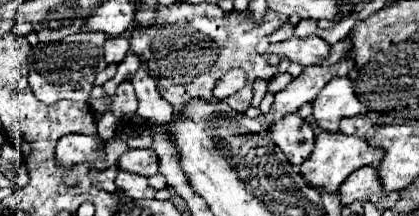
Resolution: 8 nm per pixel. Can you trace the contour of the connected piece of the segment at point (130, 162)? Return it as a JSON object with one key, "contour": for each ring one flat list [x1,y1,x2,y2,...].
{"contour":[[130,148,118,158,120,168,140,174,140,176,154,176,158,172,158,164,160,164,160,160,152,148,148,148,148,150,132,150]]}

